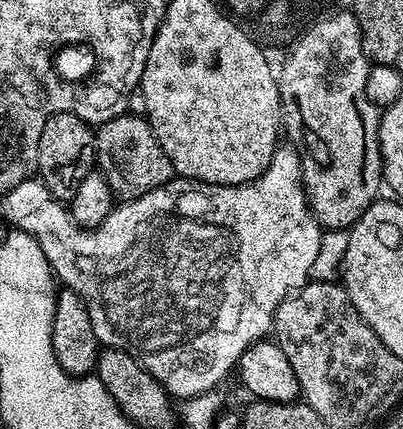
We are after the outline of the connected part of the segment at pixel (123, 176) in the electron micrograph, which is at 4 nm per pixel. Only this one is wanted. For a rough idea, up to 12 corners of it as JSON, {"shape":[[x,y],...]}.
{"shape":[[148,120],[95,129],[95,161],[118,202],[174,180]]}

